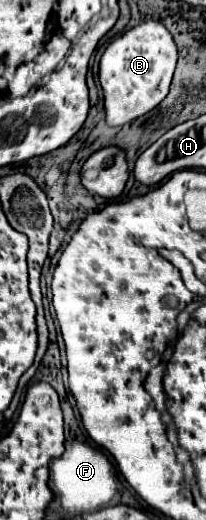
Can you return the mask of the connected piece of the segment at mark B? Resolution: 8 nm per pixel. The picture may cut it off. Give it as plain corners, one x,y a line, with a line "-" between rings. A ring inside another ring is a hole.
157,20
141,22
129,28
117,40
113,40
103,52
99,64
99,82
105,94
107,124
123,126
151,112
167,96
175,64
177,64
177,46
169,30

